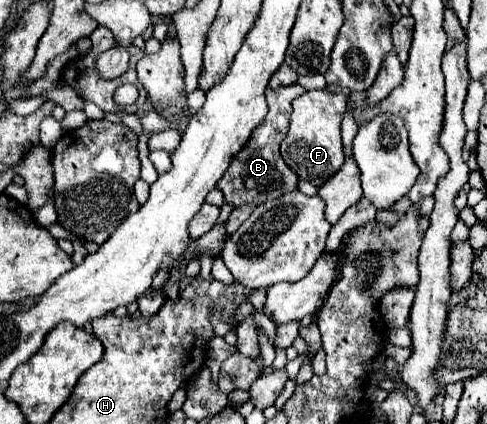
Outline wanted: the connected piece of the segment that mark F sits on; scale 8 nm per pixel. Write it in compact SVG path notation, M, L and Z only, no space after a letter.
M307 90L293 102L291 128L281 144L281 156L285 164L299 176L299 180L311 182L321 188L345 162L345 152L341 144L341 120L347 108L345 94L335 94L329 90Z

